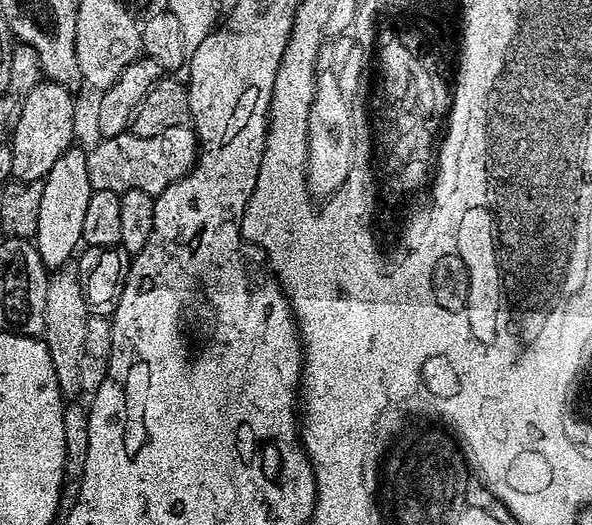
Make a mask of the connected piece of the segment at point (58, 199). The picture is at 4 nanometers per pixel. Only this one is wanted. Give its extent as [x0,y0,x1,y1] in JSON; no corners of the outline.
[33,146,92,270]

